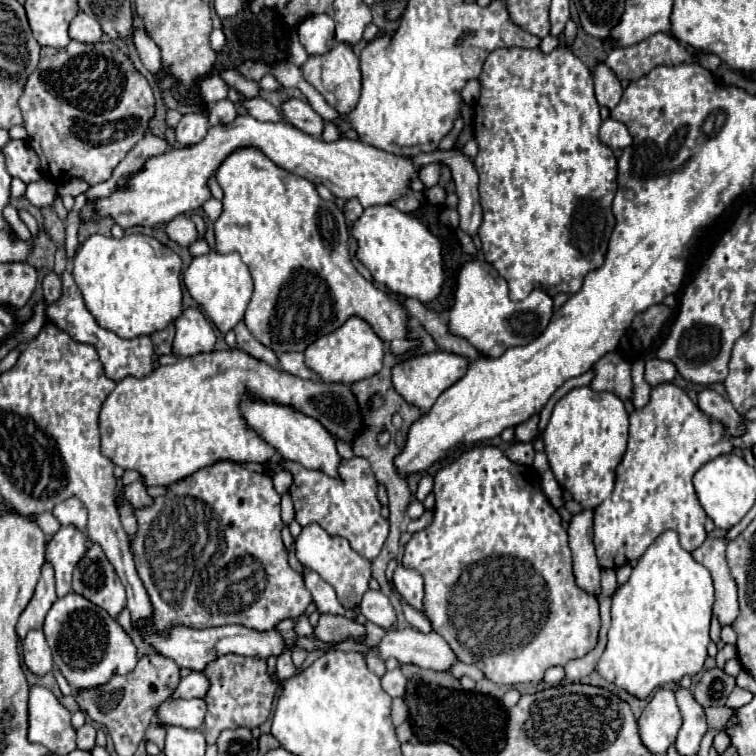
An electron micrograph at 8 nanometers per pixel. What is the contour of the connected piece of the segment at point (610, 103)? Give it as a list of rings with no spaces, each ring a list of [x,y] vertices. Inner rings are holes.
[[[599,62],[593,68],[593,82],[595,82],[595,98],[597,98],[597,102],[611,110],[621,100],[621,94],[623,94],[623,88],[621,88],[615,72],[609,70],[603,62]]]

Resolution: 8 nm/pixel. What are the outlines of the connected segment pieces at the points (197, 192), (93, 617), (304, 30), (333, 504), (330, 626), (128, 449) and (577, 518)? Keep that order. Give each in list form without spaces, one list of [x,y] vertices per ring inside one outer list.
[[[243,114],[229,124],[211,126],[207,136],[195,146],[177,148],[177,150],[169,148],[167,152],[149,158],[145,168],[133,174],[125,188],[119,188],[105,200],[87,202],[85,208],[81,210],[81,218],[89,222],[109,216],[121,228],[131,228],[131,226],[165,224],[179,214],[193,212],[201,208],[205,200],[211,198],[207,180],[215,176],[221,162],[239,148],[257,148],[279,168],[303,176],[313,184],[323,184],[337,198],[343,200],[357,198],[363,208],[389,204],[397,200],[409,190],[409,180],[417,178],[419,174],[419,170],[411,164],[409,158],[383,152],[365,142],[349,138],[341,138],[337,142],[325,142],[321,138],[301,132],[299,128],[291,126],[285,120],[273,124],[273,122],[259,122],[253,116]]]
[[[75,592],[59,598],[47,612],[43,632],[53,652],[55,668],[71,688],[87,690],[107,684],[117,674],[129,674],[137,664],[137,648],[131,636],[103,608],[89,604]]]
[[[315,14],[305,18],[299,24],[297,32],[299,32],[301,44],[311,56],[329,52],[335,42],[335,22],[327,14]]]
[[[361,458],[343,460],[339,468],[339,478],[329,478],[323,472],[307,470],[301,464],[293,464],[289,460],[281,460],[287,470],[293,474],[293,486],[289,490],[293,504],[295,504],[295,520],[301,526],[309,522],[317,522],[333,536],[343,536],[349,540],[351,548],[367,558],[373,560],[379,556],[387,536],[389,536],[389,522],[381,516],[381,504],[377,500],[377,480]]]
[[[321,614],[319,622],[313,626],[315,636],[325,642],[337,642],[345,640],[347,636],[361,636],[365,632],[365,626],[355,624],[353,620],[345,616],[333,616],[333,614]]]
[[[225,350],[225,352],[209,352],[195,354],[189,358],[179,358],[171,366],[159,366],[147,378],[125,378],[115,390],[109,394],[101,408],[99,428],[101,428],[101,452],[111,458],[113,464],[129,470],[137,470],[149,486],[167,486],[171,482],[183,480],[193,472],[213,466],[215,462],[231,460],[231,462],[267,462],[277,450],[269,446],[245,420],[241,414],[239,402],[241,396],[249,394],[255,400],[275,402],[283,406],[291,406],[297,412],[313,416],[319,420],[325,430],[351,444],[363,432],[363,418],[359,412],[359,404],[349,384],[327,384],[321,380],[303,380],[293,374],[287,374],[279,368],[273,368],[247,352],[241,350]]]
[[[581,510],[573,514],[569,520],[569,548],[573,552],[573,572],[579,582],[579,588],[589,594],[599,594],[601,586],[601,568],[597,564],[595,548],[593,548],[593,510]]]

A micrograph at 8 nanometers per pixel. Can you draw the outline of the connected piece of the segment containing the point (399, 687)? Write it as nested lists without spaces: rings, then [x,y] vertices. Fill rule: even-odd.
[[[401,668],[397,670],[391,670],[387,672],[383,678],[381,678],[381,684],[383,684],[383,690],[389,694],[389,696],[403,696],[405,694],[405,686],[407,686],[407,678],[403,676]]]

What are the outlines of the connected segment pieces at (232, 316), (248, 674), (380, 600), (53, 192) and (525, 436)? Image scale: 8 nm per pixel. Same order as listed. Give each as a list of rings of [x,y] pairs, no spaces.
[[[211,250],[209,254],[193,258],[193,262],[189,264],[189,268],[183,274],[183,282],[185,282],[185,288],[191,294],[191,298],[201,304],[203,312],[211,318],[211,322],[223,334],[233,330],[235,324],[243,320],[243,314],[245,314],[247,304],[253,294],[253,280],[237,252],[219,254],[219,252]]]
[[[221,656],[209,668],[203,670],[209,676],[211,688],[207,696],[207,716],[205,716],[205,738],[207,744],[215,744],[219,732],[231,728],[255,728],[261,726],[273,704],[275,690],[279,688],[279,678],[267,674],[265,660],[253,660],[245,656]]]
[[[367,590],[361,604],[359,604],[361,614],[367,618],[367,622],[373,622],[385,630],[397,624],[397,614],[389,602],[389,598],[381,590]]]
[[[37,180],[37,182],[31,182],[27,186],[27,192],[25,192],[25,198],[37,206],[37,208],[47,208],[55,202],[57,198],[57,186],[53,182],[47,182],[47,180]]]
[[[533,414],[527,422],[523,422],[515,428],[515,440],[517,442],[531,442],[537,434],[537,426],[539,426],[539,414]]]

